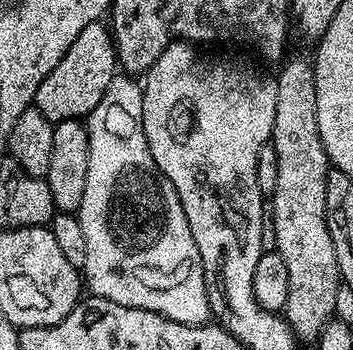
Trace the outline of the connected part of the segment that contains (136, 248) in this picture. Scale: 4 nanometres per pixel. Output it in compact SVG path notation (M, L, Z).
M124 74L116 75L110 86L106 86L102 102L98 102L86 120L90 138L90 170L86 170L86 194L82 194L82 206L78 213L82 235L86 237L82 280L91 295L118 302L118 306L150 310L183 324L206 324L212 311L206 294L204 263L190 234L182 202L172 183L158 170L148 149L142 126L144 89L132 80L135 79Z

